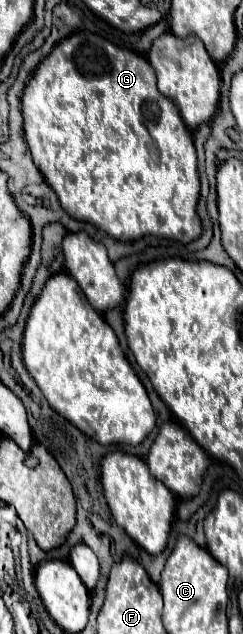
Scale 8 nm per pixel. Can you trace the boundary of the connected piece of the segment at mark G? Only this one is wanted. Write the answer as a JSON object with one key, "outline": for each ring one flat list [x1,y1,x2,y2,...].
{"outline":[[88,31,72,33,70,37,56,43,54,49,50,51,50,55,44,57,40,61,40,65,36,67,36,71,32,73,28,85,22,93,22,117,24,117,24,139,30,147,30,153,32,153,32,159,36,163,36,167,40,169,40,173,44,175,48,185,58,195,62,207,74,219,88,221,88,223,100,227,104,233,108,233,110,237,114,237,118,241,136,241,144,235,158,235,158,237,176,239,180,243,190,243,190,241,200,237,202,225,200,225,200,219,196,215,200,183,198,183,196,149,194,149,192,133,186,127,186,123,182,121,182,117,178,113,178,107,158,91,156,73,154,73,152,65,142,55,132,53,132,51,122,49,122,47,116,47,116,45,108,43,106,39,102,39,100,35,94,35,94,33,88,33]]}

